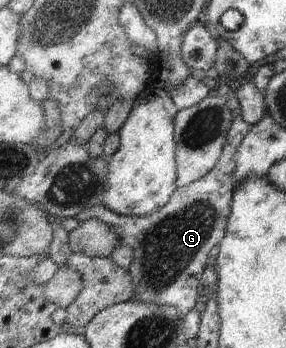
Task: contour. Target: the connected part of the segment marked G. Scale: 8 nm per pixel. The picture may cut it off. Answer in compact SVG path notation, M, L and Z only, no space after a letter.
M236 115L216 168L191 185L178 186L171 201L151 215L127 217L102 204L86 209L76 217L79 223L91 218L108 223L119 235L122 244L134 249L135 260L129 270L135 286L135 300L160 306L175 306L182 316L198 306L200 274L206 270L206 263L212 261L212 248L219 245L226 236L233 198L238 187L234 174L239 146L251 132L251 127L242 115Z

